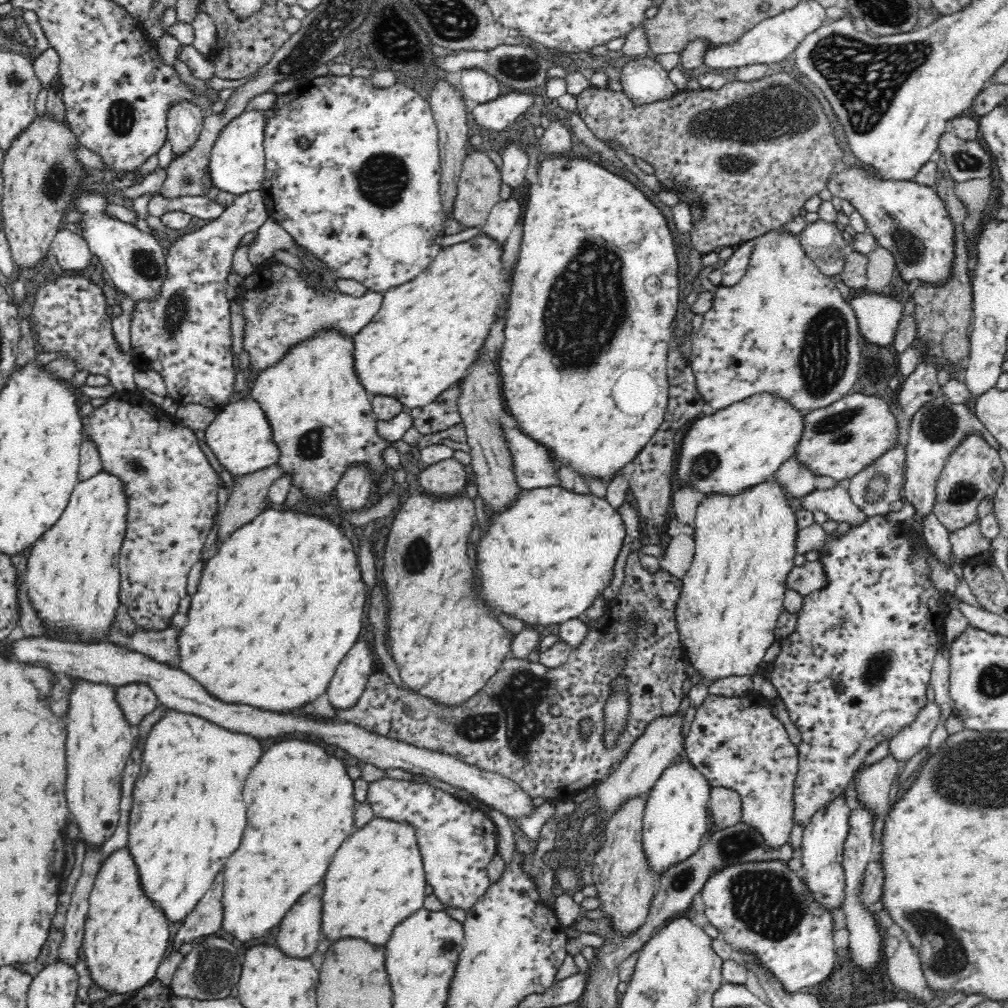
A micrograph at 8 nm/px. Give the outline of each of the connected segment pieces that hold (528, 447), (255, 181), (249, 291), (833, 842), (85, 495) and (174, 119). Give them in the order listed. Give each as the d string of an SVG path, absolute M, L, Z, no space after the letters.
M504 429L514 457L516 478L524 490L560 486L562 462L553 456L550 448L542 445L519 429Z
M260 109L244 111L221 130L211 150L208 167L208 176L214 186L235 195L262 190L266 165L264 136L268 116L266 111Z
M283 263L256 265L254 276L244 282L239 296L246 301L243 349L250 356L252 372L274 364L291 344L309 337L315 330L336 327L353 337L372 322L384 300L383 293L371 290L356 298L331 290L321 294L310 289L296 269Z
M837 793L828 804L819 808L803 827L803 839L798 850L803 866L801 873L806 879L808 888L814 891L817 900L830 912L842 908L844 904L844 844L851 831L851 816L852 809L846 794Z
M100 469L94 476L79 480L70 495L68 508L60 518L34 542L27 568L22 576L28 598L36 613L46 619L53 630L52 638L79 643L98 643L113 627L119 600L119 554L126 536L128 516L126 485L116 473Z
M180 99L167 108L167 139L172 145L174 159L182 156L200 134L204 117L201 107L188 99Z

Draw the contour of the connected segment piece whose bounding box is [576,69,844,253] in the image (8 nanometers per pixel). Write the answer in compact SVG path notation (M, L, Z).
M777 70L771 71L766 77L754 81L736 81L729 79L724 86L719 89L700 89L700 90L678 90L672 98L666 100L658 100L652 103L644 103L639 106L632 103L632 99L628 98L623 91L617 92L608 89L598 89L596 87L588 87L584 89L578 96L576 112L592 130L595 136L605 143L610 142L620 145L626 150L626 153L635 158L642 159L648 164L651 164L654 169L654 175L657 177L660 185L664 190L672 192L680 192L683 187L686 187L690 192L694 192L698 200L702 200L702 205L706 210L706 219L700 223L694 223L690 231L690 238L693 247L701 253L712 252L716 246L734 246L747 243L748 240L753 240L757 236L768 231L776 231L784 225L792 223L800 216L800 208L804 208L804 204L812 198L818 196L827 183L830 181L830 176L836 168L838 162L842 162L844 158L844 148L840 146L838 137L834 136L834 128L830 128L830 120L824 114L824 108L820 104L820 100L804 86L796 81L794 77Z

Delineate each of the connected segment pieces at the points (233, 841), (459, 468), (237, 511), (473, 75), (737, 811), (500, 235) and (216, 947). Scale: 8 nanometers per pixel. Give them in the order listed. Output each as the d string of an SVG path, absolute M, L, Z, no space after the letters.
M164 708L162 718L152 726L142 744L142 763L132 794L127 846L138 864L144 892L164 909L170 922L180 922L194 910L192 906L206 894L214 876L240 846L246 828L242 790L248 774L258 764L256 760L264 754L264 746L256 736L230 732L197 714L171 708Z
M453 456L427 465L419 474L419 484L423 492L451 497L458 493L468 480L466 465Z
M278 462L250 474L232 475L232 490L219 519L219 543L266 510L268 490L282 476L284 469Z
M462 70L460 82L464 96L471 106L491 103L502 95L498 81L484 70Z
M713 787L708 808L718 828L734 826L742 821L742 799L728 787Z
M510 197L495 204L481 230L504 244L510 229L520 218L522 218L522 204Z
M204 936L193 943L193 949L184 956L174 976L169 990L178 998L193 998L194 1000L218 1000L230 996L230 991L236 986L241 975L241 961L238 960L236 948L222 938Z

